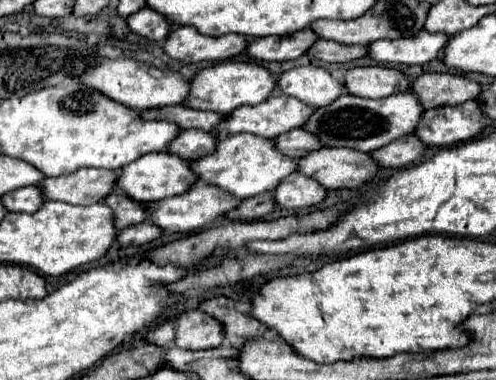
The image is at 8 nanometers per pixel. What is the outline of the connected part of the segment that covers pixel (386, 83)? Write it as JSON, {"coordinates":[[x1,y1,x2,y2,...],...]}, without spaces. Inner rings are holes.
{"coordinates":[[353,67,345,73,343,87,349,95,383,99,393,93,409,91,409,81,403,73,389,67]]}

